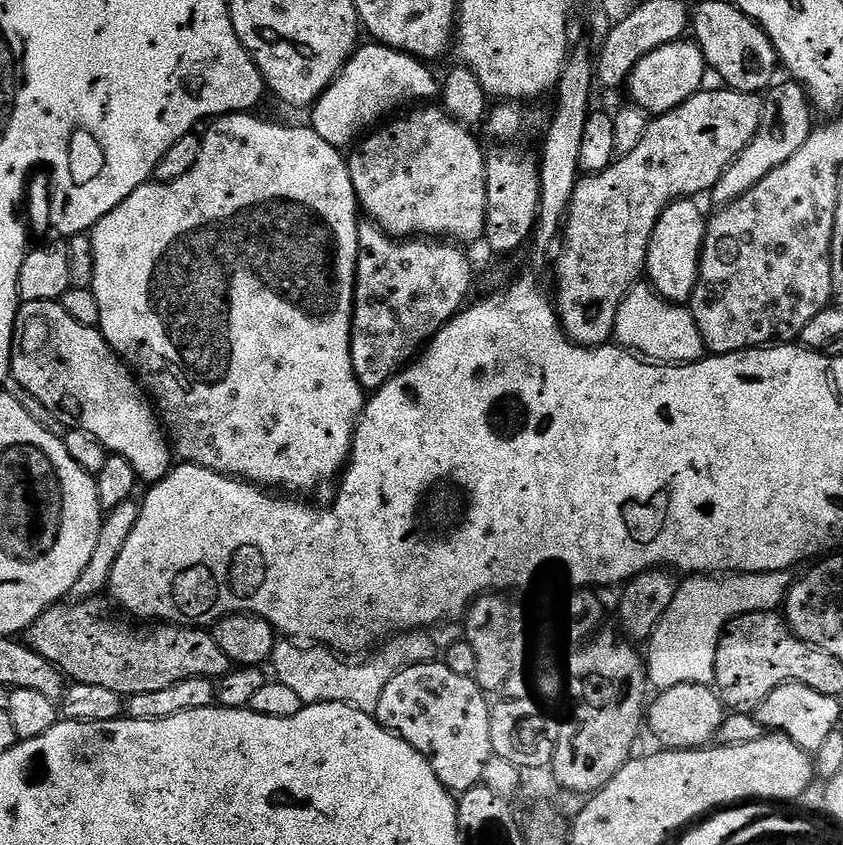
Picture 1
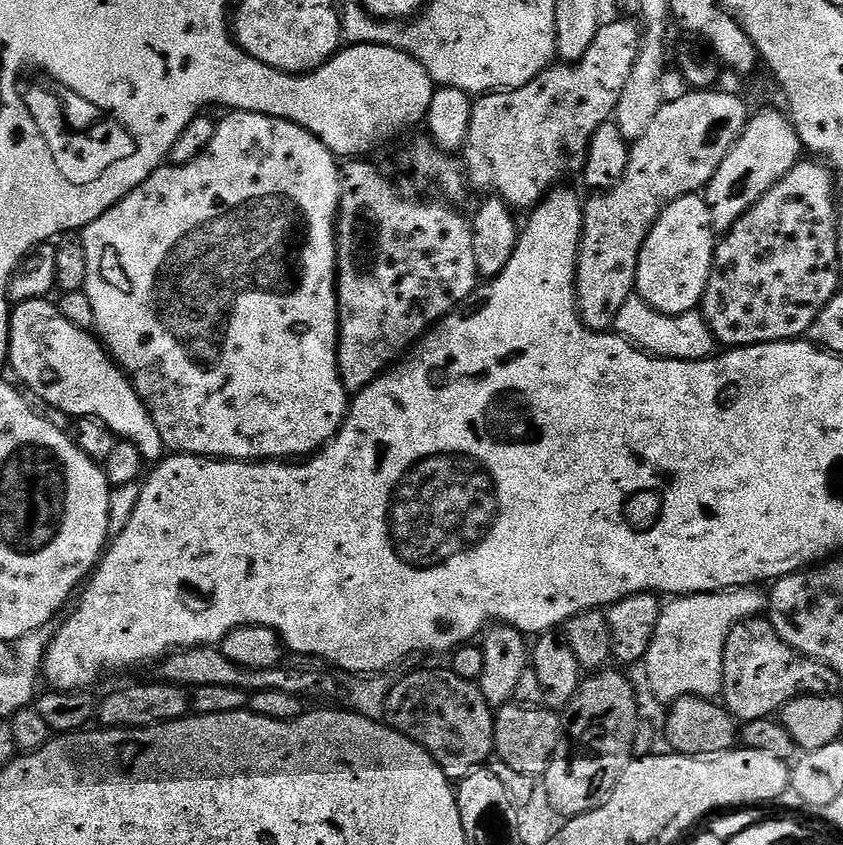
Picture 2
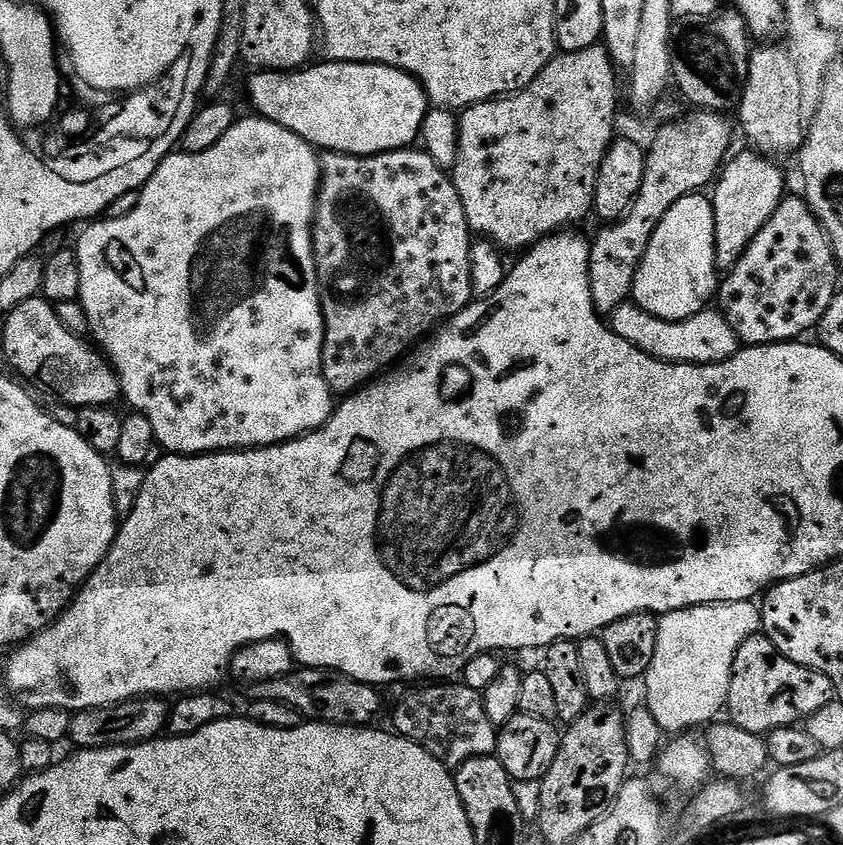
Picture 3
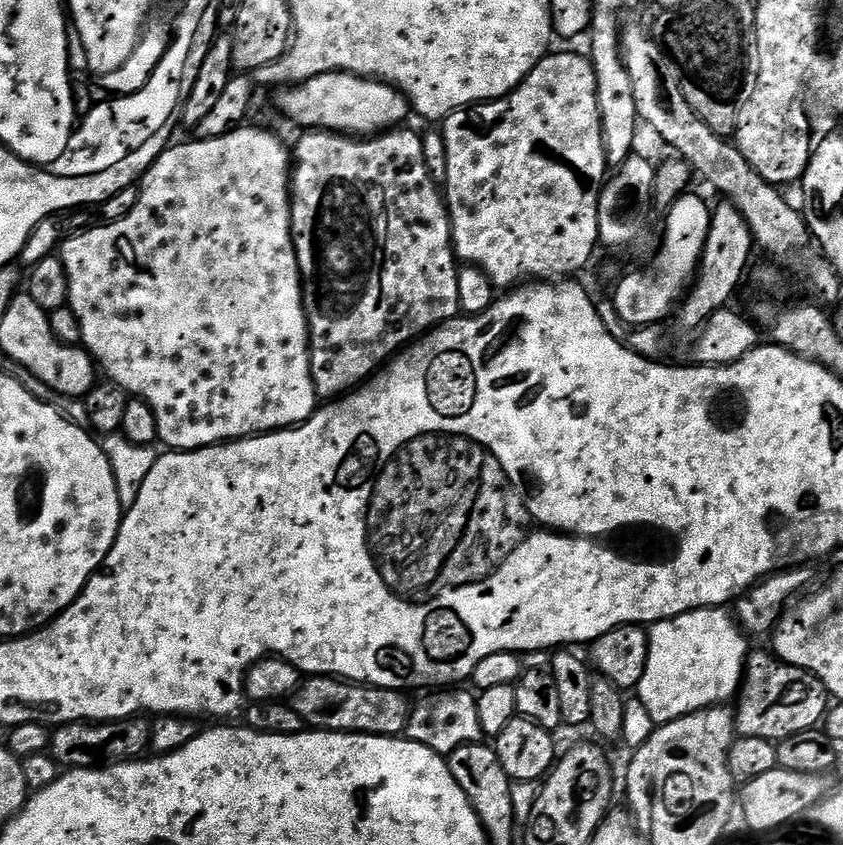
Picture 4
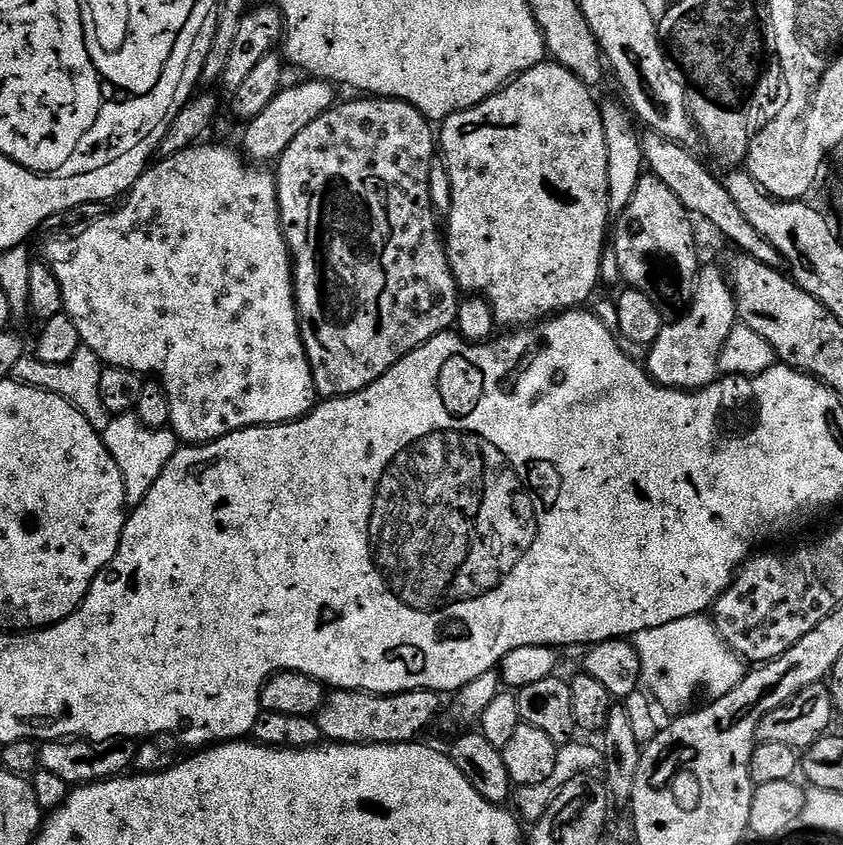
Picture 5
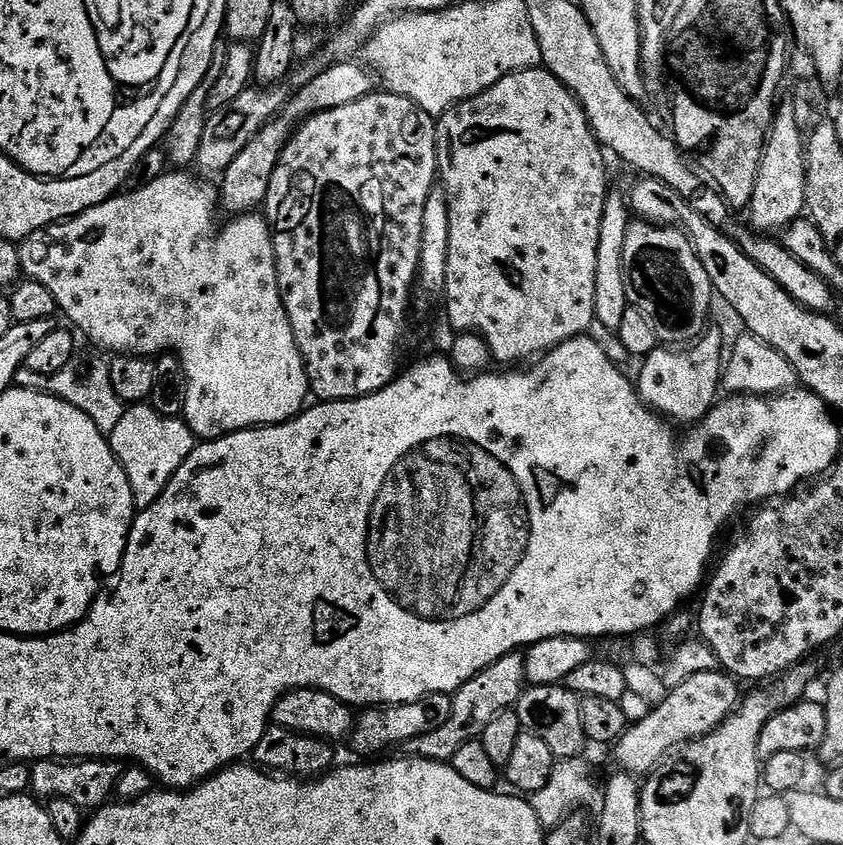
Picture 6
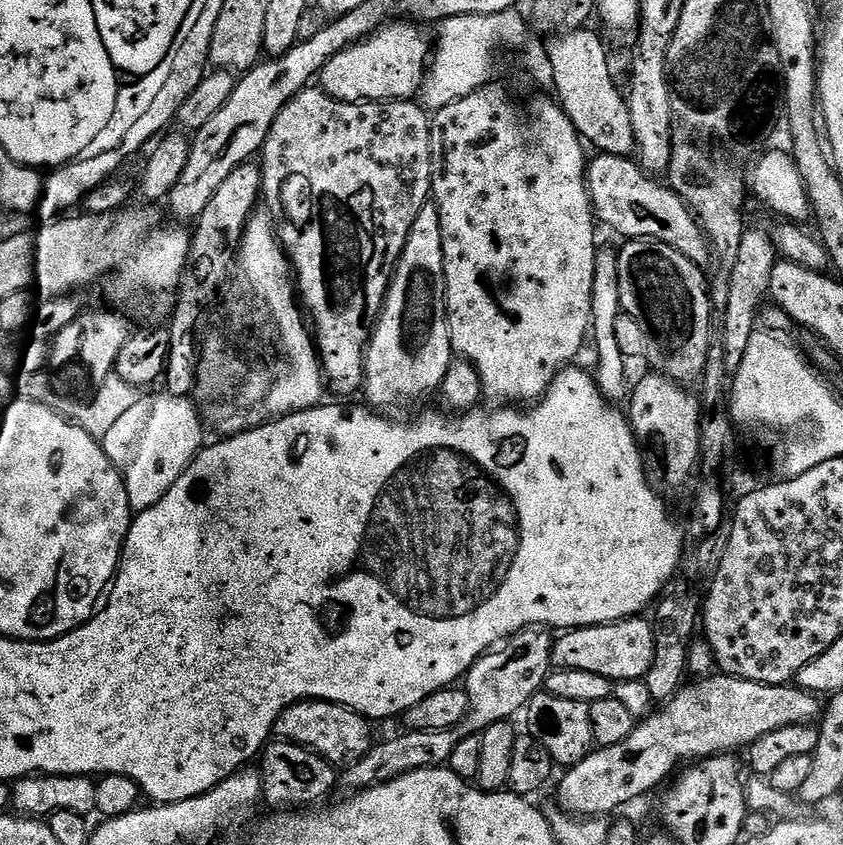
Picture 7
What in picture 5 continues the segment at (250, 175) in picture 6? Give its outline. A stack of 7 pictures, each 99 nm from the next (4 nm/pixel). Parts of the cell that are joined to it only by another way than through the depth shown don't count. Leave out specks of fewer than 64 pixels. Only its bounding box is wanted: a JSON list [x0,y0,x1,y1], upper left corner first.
[242,78,337,166]

